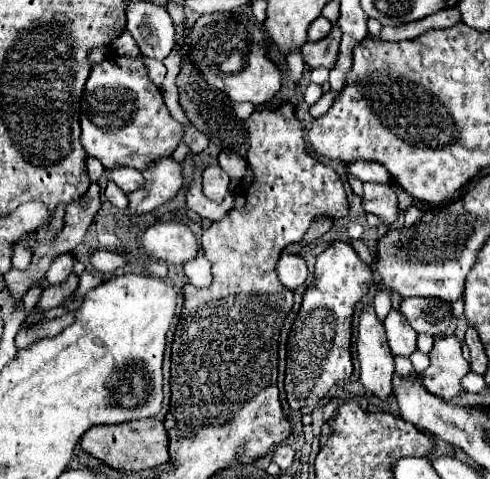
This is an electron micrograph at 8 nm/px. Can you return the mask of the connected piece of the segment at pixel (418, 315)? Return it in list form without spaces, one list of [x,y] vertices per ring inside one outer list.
[[[433,297],[403,299],[399,311],[417,333],[427,333],[433,337],[443,335],[451,323],[451,303]]]

